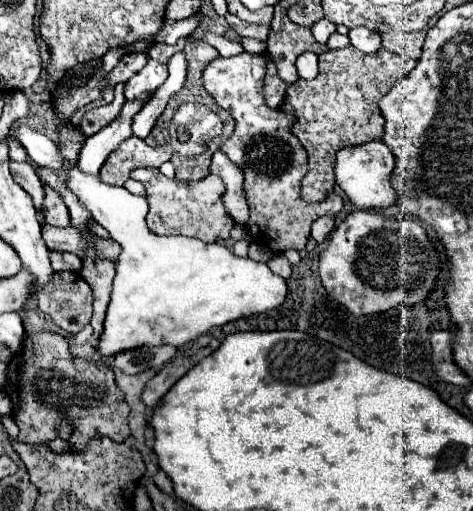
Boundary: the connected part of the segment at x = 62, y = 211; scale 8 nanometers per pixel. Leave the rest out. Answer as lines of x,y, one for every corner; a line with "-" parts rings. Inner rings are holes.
45,186
45,222
51,226
59,226
59,228
65,228
71,224
69,210
63,198
51,186

